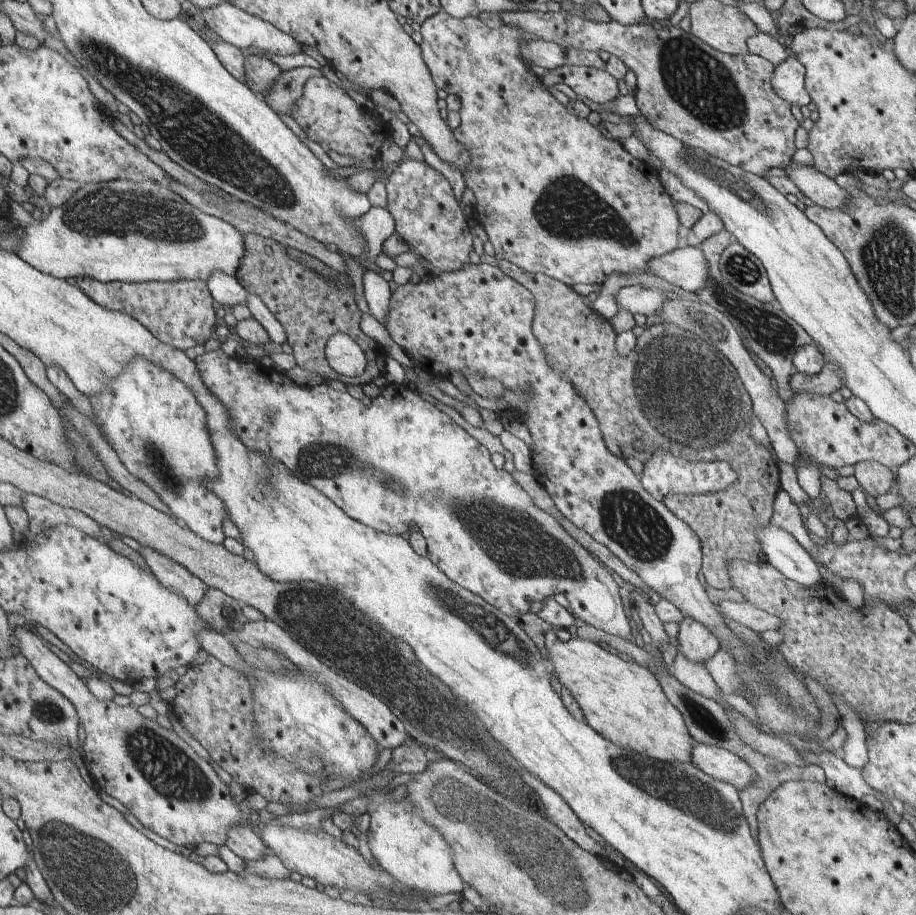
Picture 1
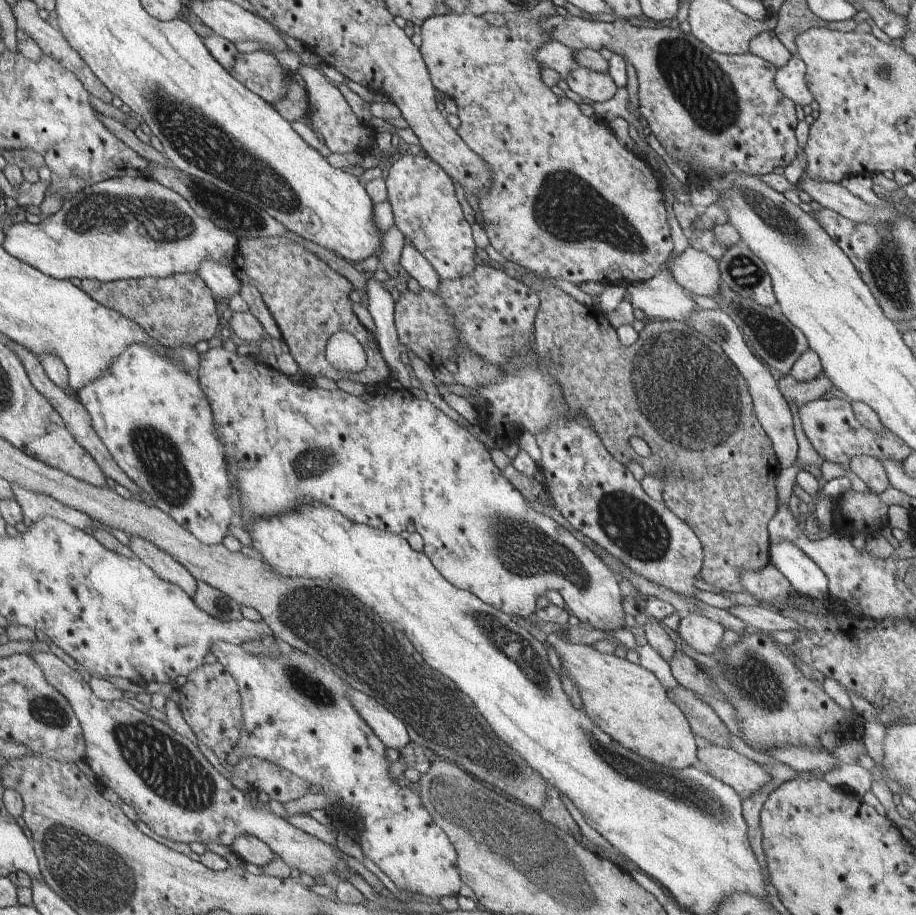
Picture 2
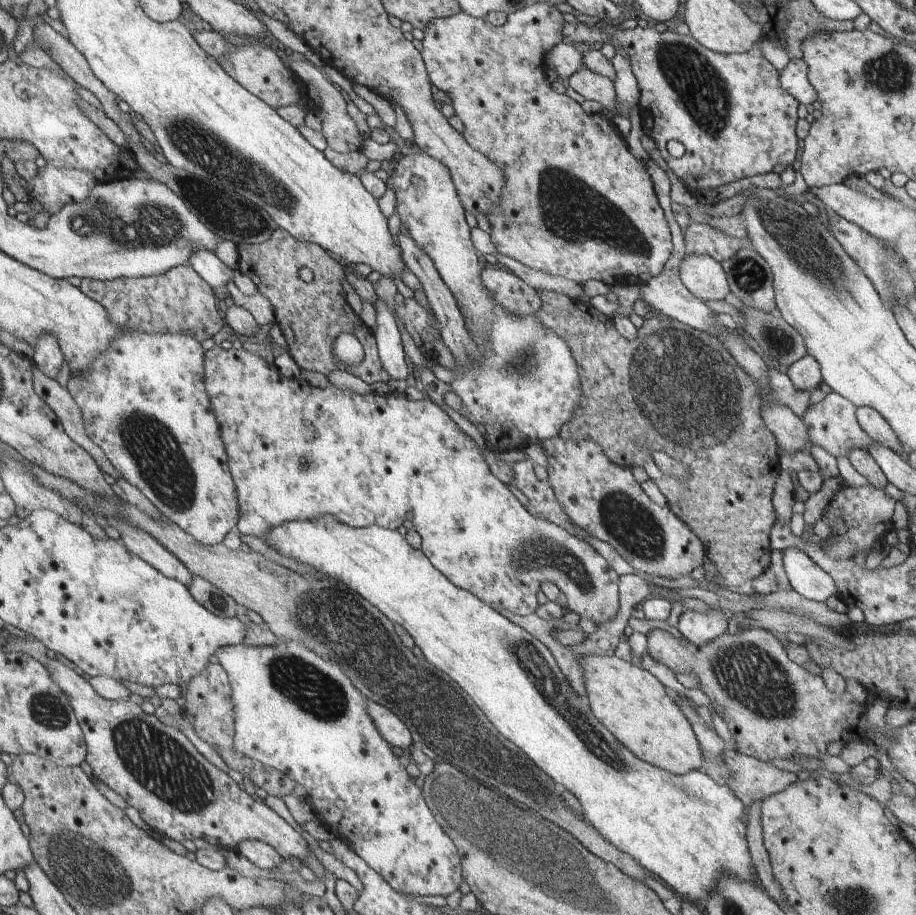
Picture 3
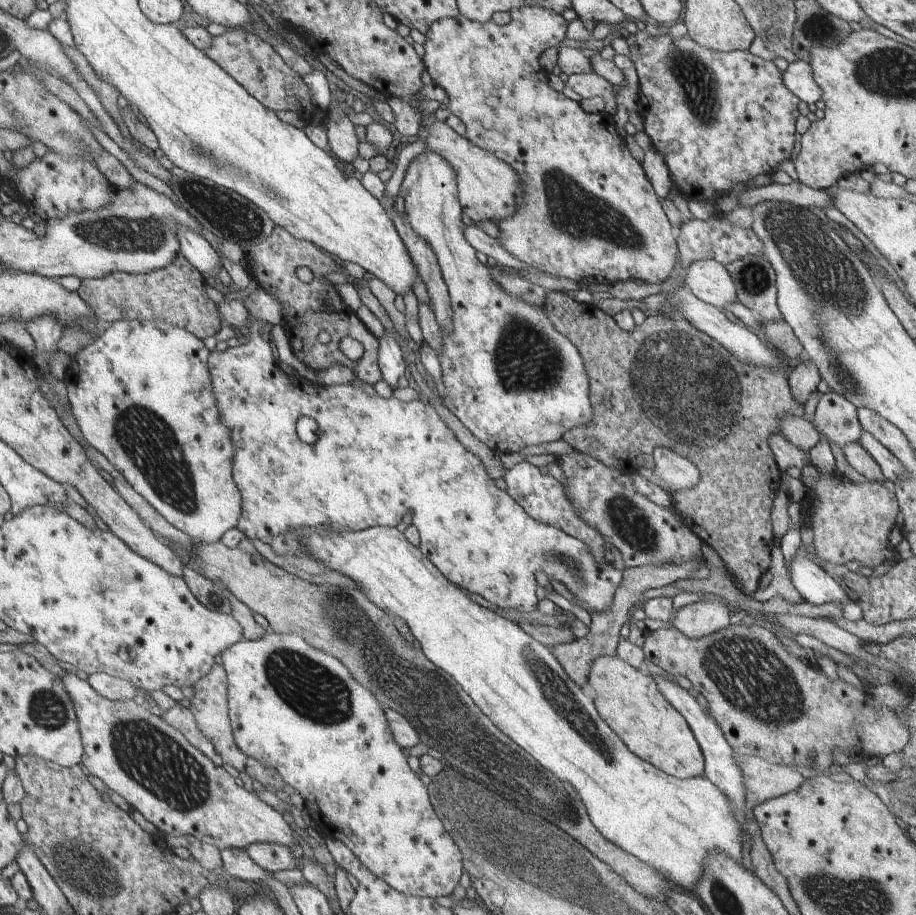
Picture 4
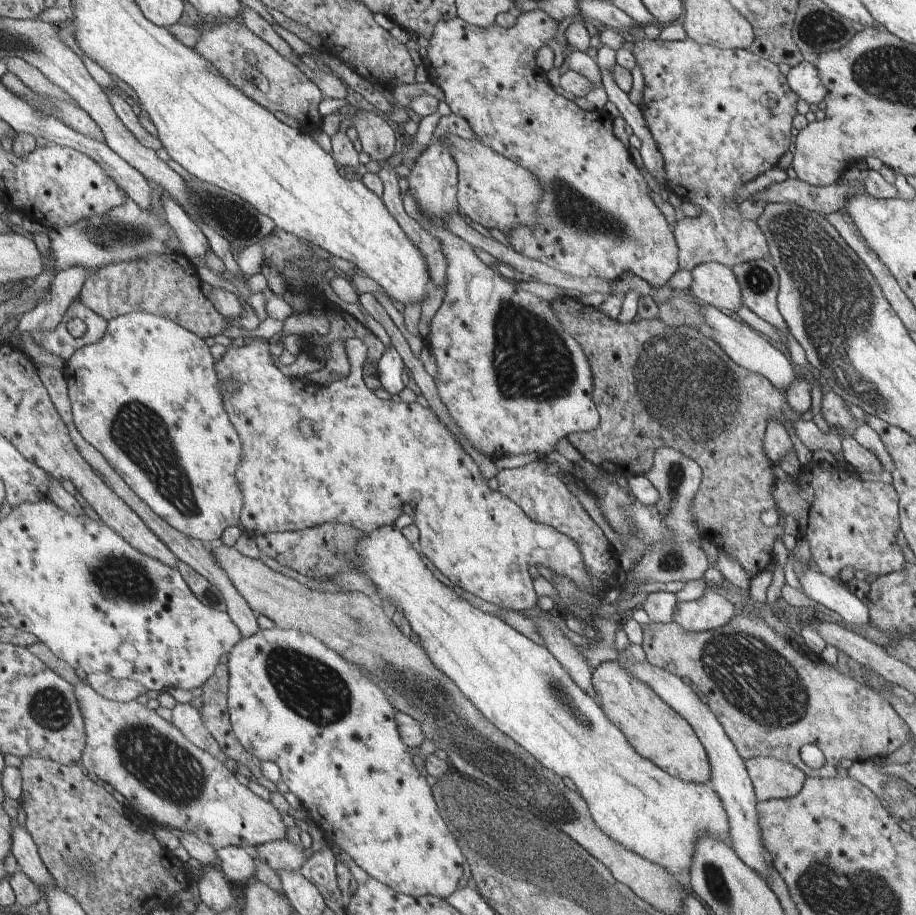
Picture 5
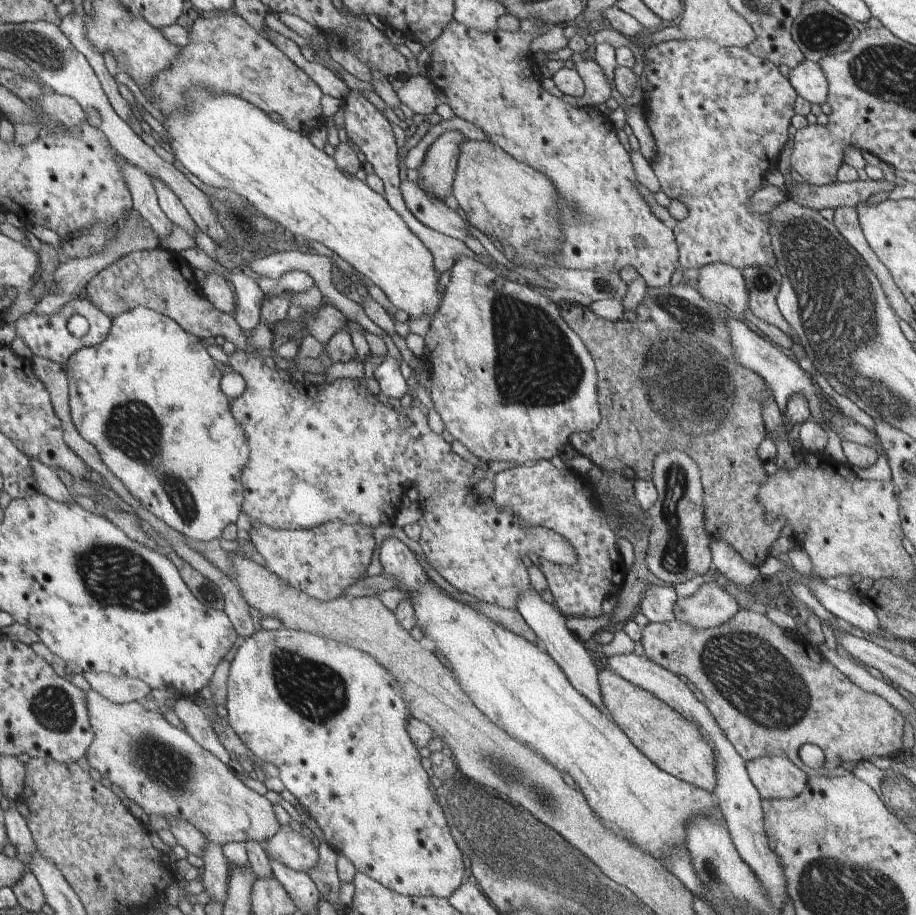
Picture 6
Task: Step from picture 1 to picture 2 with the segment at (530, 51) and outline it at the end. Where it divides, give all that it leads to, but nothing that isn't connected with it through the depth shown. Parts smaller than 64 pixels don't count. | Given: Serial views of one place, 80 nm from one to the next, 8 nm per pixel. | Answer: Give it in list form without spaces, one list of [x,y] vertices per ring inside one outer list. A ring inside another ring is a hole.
[[[558,41],[545,42],[536,52],[535,59],[542,68],[552,68],[564,79],[569,70],[578,66],[575,62],[573,50]]]

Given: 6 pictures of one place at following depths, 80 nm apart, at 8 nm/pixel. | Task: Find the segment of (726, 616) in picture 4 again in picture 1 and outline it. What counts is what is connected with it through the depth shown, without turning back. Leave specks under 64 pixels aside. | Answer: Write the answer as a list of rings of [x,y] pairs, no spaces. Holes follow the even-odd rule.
[[[686,617],[679,624],[677,636],[679,651],[692,662],[704,665],[718,652],[719,640],[703,624]]]

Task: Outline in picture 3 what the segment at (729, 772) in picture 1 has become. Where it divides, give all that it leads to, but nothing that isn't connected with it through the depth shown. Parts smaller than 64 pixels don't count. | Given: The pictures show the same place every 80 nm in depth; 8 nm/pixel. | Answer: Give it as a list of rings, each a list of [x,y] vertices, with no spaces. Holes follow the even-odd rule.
[[[729,746],[724,750],[721,759],[730,772],[727,784],[746,809],[754,801],[762,802],[798,780],[796,774],[788,770],[781,771],[765,761],[745,755]]]

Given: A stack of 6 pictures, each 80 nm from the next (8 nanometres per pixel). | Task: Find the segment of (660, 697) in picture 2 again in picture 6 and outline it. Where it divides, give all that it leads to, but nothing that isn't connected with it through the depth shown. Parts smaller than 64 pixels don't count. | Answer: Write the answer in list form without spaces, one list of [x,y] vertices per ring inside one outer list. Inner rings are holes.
[[[609,666],[600,667],[599,683],[608,715],[613,718],[613,721],[622,729],[622,732],[628,735],[634,746],[646,758],[649,758],[656,766],[659,766],[664,772],[671,774],[673,777],[713,793],[717,783],[714,751],[704,740],[703,735],[700,734],[696,723],[684,718],[655,694],[617,675]]]

